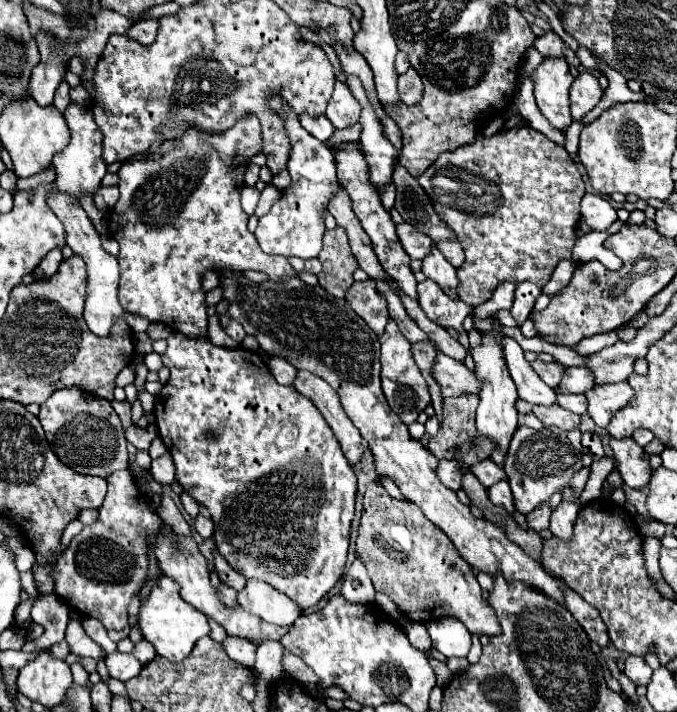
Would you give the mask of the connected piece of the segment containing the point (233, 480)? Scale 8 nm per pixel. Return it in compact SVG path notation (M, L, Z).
M172 333L168 337L168 349L162 355L164 365L170 369L170 379L162 387L162 391L156 395L154 405L154 417L156 427L160 433L160 439L166 441L174 463L176 463L176 481L184 487L186 493L190 493L200 505L204 505L214 521L214 541L218 553L244 577L254 577L260 581L266 581L286 597L290 597L294 603L298 603L302 609L318 605L318 601L338 583L338 579L344 573L348 545L350 545L350 523L354 517L354 499L356 499L356 473L352 465L346 461L338 439L334 437L330 425L326 425L326 419L316 409L316 405L310 405L310 399L298 393L294 385L280 385L274 375L270 373L268 365L262 361L262 357L256 351L248 351L242 347L228 349L228 347L216 347L206 339L190 339L182 337L182 333Z

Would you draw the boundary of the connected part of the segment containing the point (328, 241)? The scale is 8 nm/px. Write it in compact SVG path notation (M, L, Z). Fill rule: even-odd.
M342 227L326 231L324 247L318 257L324 265L322 273L318 275L320 287L330 295L342 299L354 283L352 273L358 269L358 263L354 261L354 255L346 241L346 231Z

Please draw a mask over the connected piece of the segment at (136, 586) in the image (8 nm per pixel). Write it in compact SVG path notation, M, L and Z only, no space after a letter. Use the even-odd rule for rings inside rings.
M116 471L106 477L108 495L98 519L78 533L54 563L54 593L84 617L98 619L106 629L128 625L128 605L148 577L148 535L162 527L158 511L136 487L132 473Z

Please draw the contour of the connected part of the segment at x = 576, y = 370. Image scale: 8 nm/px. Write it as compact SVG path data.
M570 367L560 385L556 387L556 391L560 393L586 393L588 389L594 387L594 377L590 373L590 369L586 367Z

